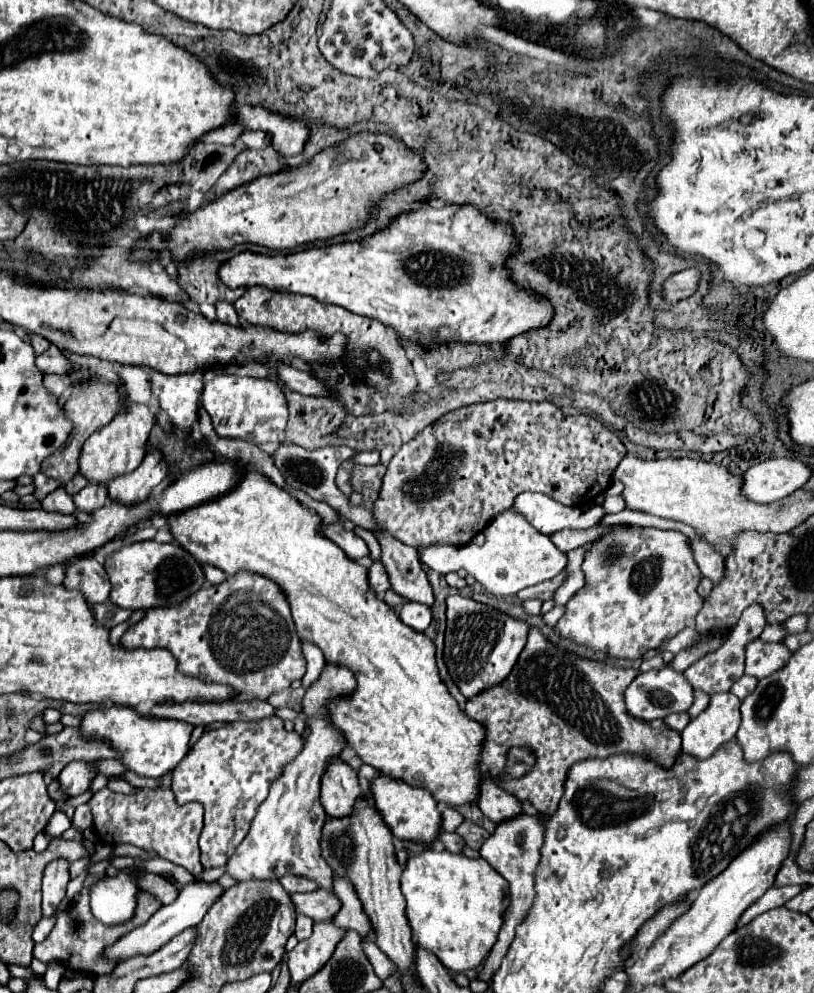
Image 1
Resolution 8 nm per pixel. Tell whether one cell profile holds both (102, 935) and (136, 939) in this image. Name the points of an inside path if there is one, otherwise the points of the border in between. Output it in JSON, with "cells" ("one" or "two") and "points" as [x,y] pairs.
{"cells":"two","points":[[104,955],[104,949],[119,941],[120,937],[125,936],[132,929],[147,923]]}

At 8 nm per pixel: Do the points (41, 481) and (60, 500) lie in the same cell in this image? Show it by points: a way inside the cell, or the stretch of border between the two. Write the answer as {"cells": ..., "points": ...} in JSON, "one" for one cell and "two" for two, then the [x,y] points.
{"cells":"two","points":[[41,501],[43,501],[51,492],[54,492],[55,490],[57,490],[57,488],[60,488],[62,485]]}

